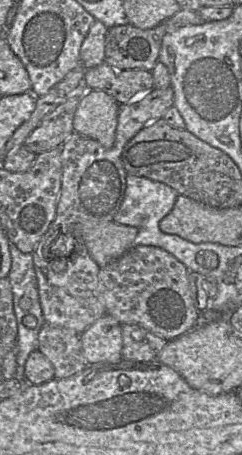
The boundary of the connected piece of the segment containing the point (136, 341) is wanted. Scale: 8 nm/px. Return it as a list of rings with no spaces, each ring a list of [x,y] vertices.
[[[138,324],[122,325],[122,358],[127,361],[152,362],[167,341]]]

